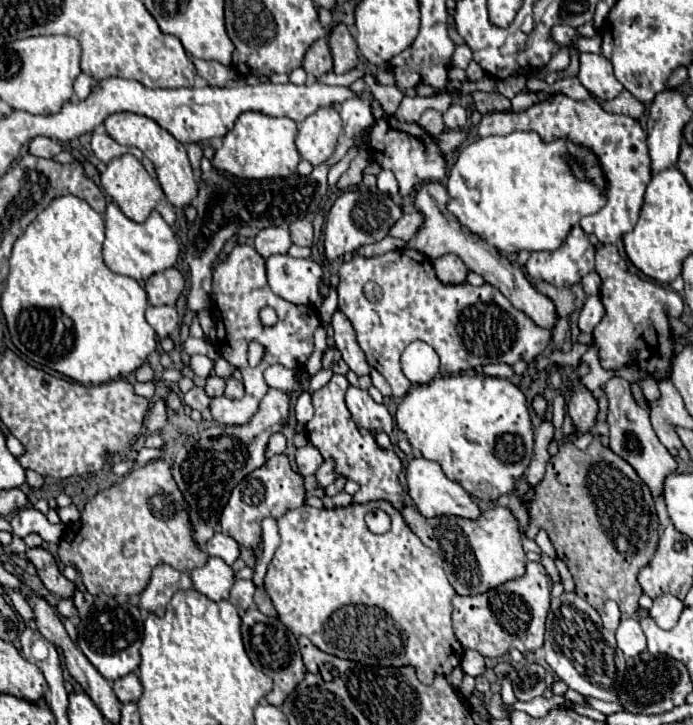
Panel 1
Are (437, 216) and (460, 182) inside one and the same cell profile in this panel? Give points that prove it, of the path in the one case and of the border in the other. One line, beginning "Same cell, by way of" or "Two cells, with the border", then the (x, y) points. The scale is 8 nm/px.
Two cells, with the border (444, 182), (448, 197), (447, 211), (452, 216), (455, 216), (455, 219), (458, 219), (459, 223), (467, 228), (467, 231), (473, 234)

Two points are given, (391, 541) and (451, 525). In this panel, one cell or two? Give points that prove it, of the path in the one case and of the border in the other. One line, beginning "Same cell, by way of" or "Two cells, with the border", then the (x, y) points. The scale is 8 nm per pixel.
Two cells, with the border (399, 509), (400, 514), (402, 514), (406, 524), (414, 531), (414, 534), (443, 560), (443, 569), (450, 582)

